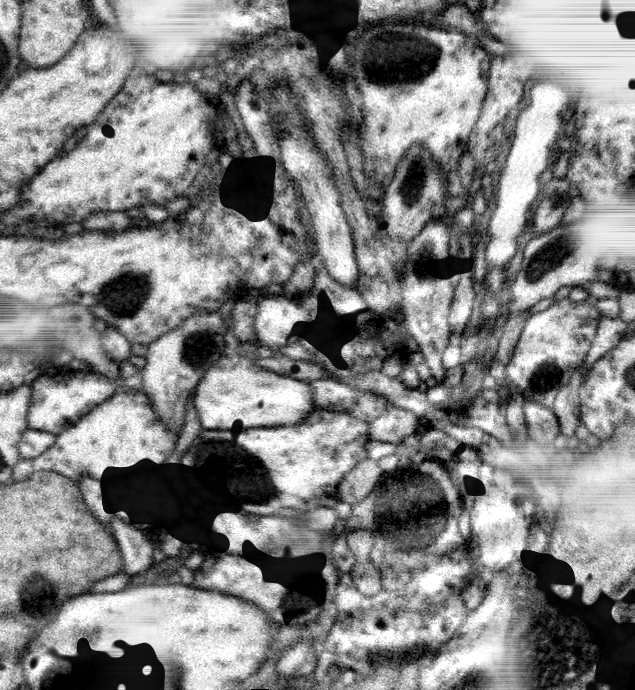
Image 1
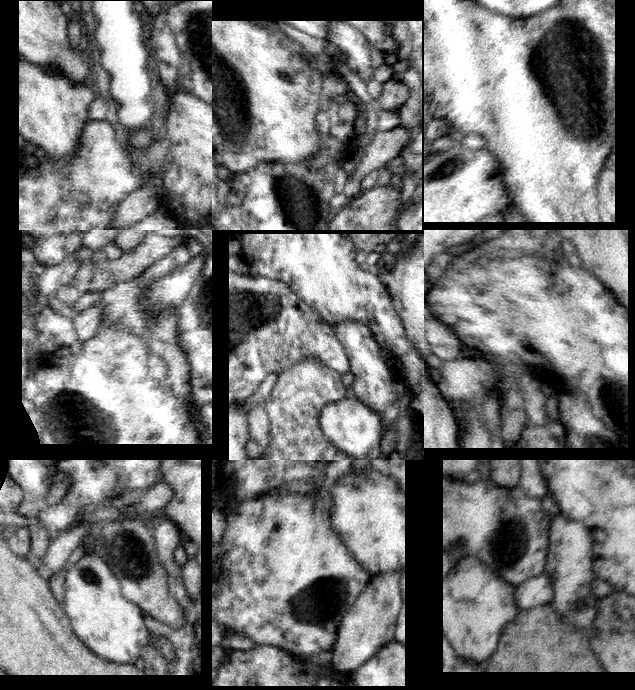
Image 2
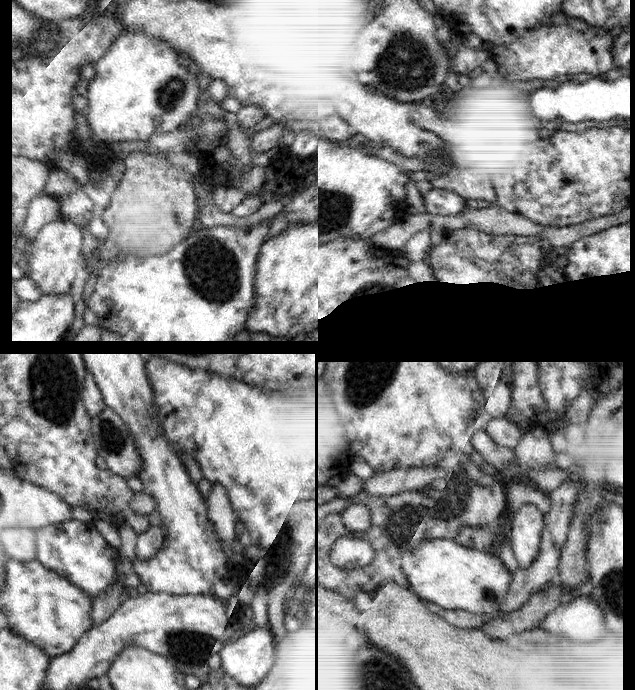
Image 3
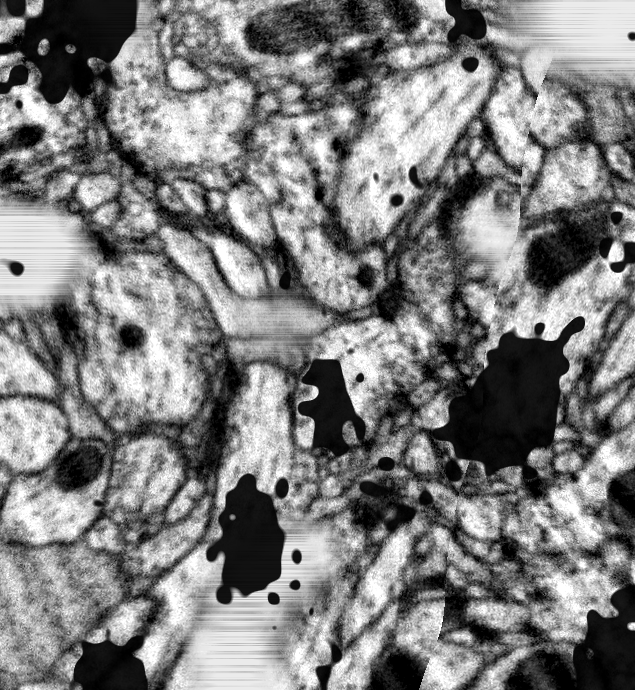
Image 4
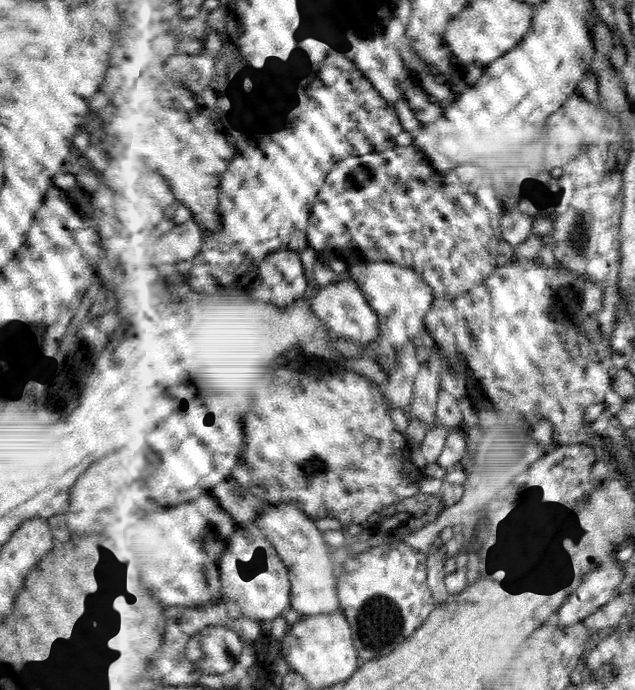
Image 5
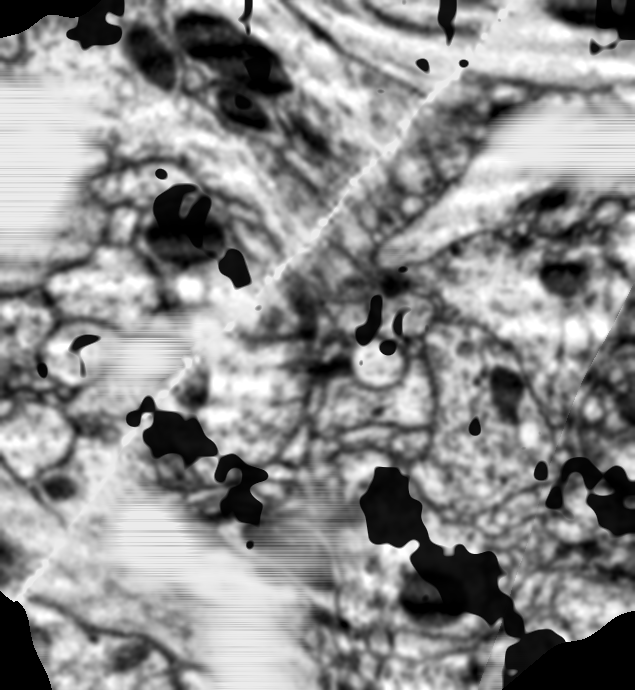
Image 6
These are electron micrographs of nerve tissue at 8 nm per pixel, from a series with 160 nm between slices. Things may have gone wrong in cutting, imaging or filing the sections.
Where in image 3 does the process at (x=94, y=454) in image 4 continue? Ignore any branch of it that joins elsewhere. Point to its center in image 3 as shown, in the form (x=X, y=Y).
(x=48, y=610)

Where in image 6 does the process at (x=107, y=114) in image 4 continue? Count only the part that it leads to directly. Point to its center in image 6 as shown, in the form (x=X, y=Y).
(x=397, y=562)

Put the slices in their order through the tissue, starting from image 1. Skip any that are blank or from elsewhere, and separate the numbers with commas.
1, 3, 2, 6, 5, 4

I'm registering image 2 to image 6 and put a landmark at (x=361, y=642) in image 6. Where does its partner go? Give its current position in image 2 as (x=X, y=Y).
(x=30, y=513)

